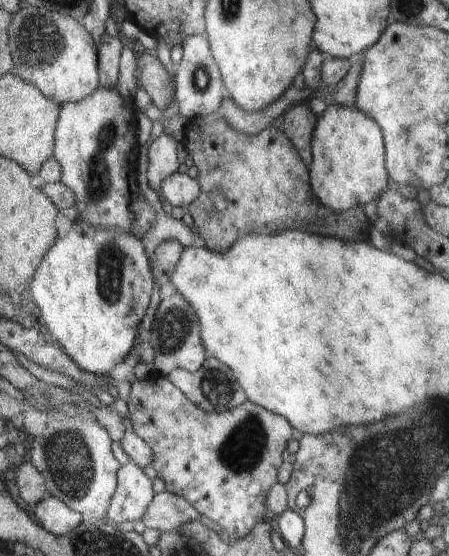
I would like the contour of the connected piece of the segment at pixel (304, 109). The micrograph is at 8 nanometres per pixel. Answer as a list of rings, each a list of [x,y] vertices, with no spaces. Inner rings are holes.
[[[307,101],[287,108],[284,116],[285,120],[280,128],[285,129],[291,135],[293,143],[300,149],[300,152],[303,152],[304,160],[310,164],[312,133],[315,124],[320,121],[320,116],[307,107]]]

